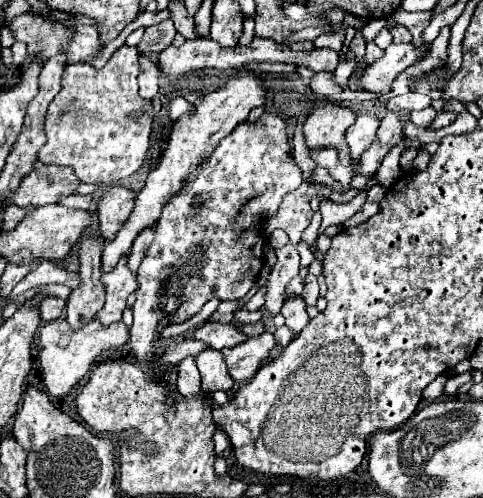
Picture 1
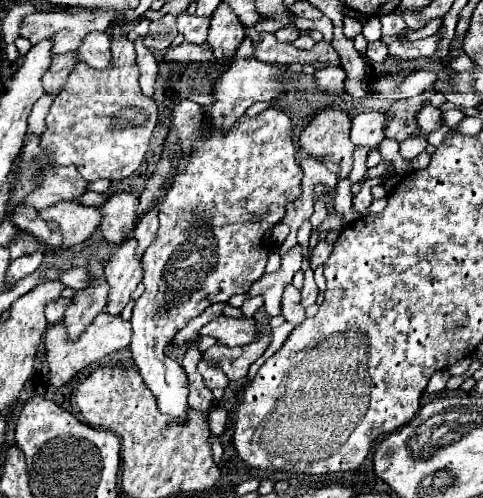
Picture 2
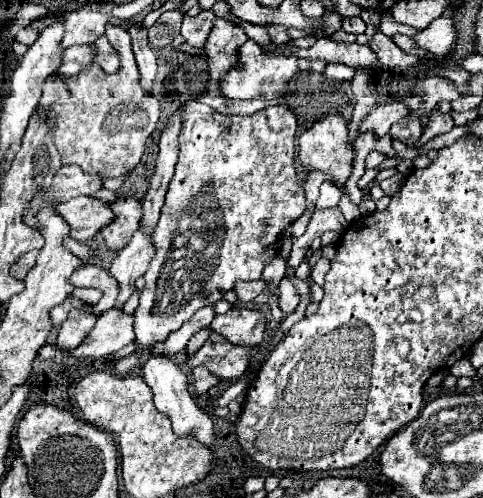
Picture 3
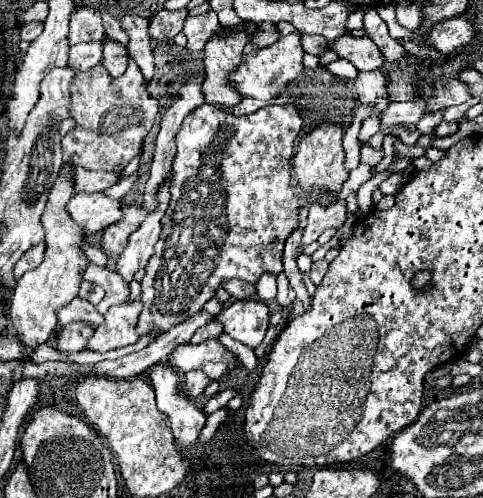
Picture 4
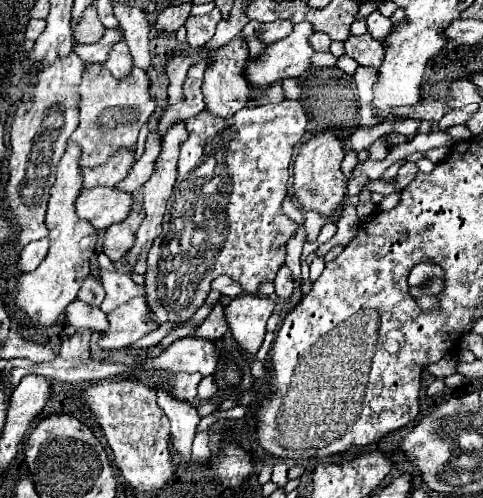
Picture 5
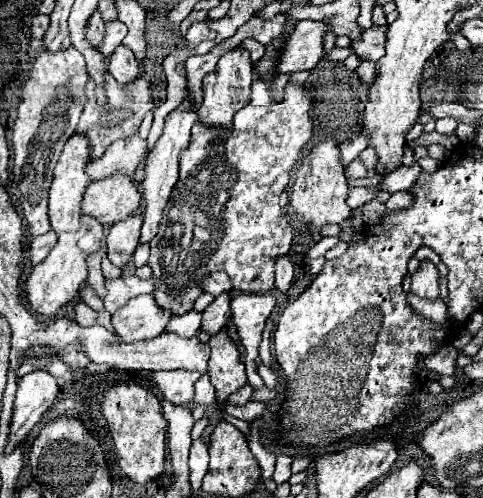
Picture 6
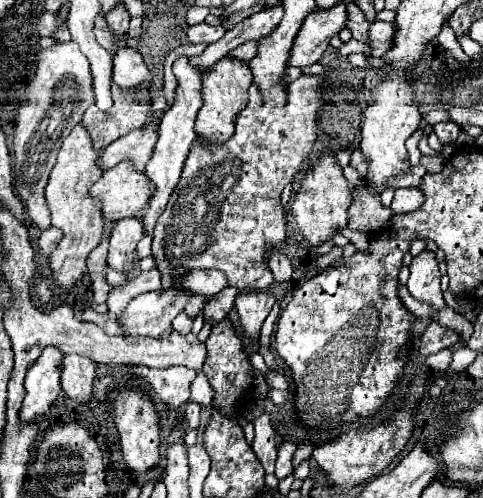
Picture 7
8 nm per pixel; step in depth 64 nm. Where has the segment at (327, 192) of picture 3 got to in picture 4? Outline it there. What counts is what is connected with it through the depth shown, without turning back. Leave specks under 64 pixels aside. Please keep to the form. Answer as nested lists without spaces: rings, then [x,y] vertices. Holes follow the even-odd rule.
[[[360,164],[358,168],[354,168],[354,170],[350,172],[350,178],[344,182],[344,186],[340,188],[340,192],[336,192],[336,200],[344,200],[350,192],[358,192],[358,188],[360,188],[364,182],[368,182],[372,176],[374,176],[374,174],[372,174],[372,168],[366,166],[366,164]]]

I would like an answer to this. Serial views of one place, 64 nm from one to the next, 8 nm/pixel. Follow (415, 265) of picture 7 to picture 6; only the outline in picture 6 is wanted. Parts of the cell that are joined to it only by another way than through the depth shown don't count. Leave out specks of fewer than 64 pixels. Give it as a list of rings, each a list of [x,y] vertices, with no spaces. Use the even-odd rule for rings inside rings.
[[[422,262],[420,272],[412,276],[412,292],[422,298],[438,296],[438,270],[432,262]]]

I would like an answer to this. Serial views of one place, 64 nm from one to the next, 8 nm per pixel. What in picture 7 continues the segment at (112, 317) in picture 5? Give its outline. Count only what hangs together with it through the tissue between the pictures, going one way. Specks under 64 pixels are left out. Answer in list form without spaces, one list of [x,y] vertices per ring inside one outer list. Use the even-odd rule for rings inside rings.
[[[176,290],[136,296],[118,318],[124,336],[162,336],[188,300],[190,296],[186,292]]]

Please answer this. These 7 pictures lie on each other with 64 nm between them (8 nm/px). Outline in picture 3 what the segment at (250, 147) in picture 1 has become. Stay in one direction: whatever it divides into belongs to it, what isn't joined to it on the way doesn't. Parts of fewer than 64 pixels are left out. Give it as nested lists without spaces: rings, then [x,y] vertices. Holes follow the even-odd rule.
[[[190,100],[184,104],[184,112],[180,114],[180,156],[178,156],[178,164],[176,164],[176,172],[174,178],[170,182],[168,194],[166,194],[166,202],[162,208],[162,216],[160,222],[152,234],[152,246],[156,250],[144,280],[146,286],[140,294],[140,304],[134,310],[134,332],[136,332],[136,352],[142,350],[150,350],[154,348],[158,342],[164,342],[168,338],[170,332],[176,332],[184,322],[188,322],[196,310],[200,310],[206,304],[214,304],[218,300],[224,298],[224,294],[228,290],[234,290],[234,282],[238,280],[260,280],[264,268],[272,262],[272,258],[278,254],[276,248],[280,248],[280,232],[286,232],[286,228],[290,228],[290,224],[294,222],[294,218],[300,218],[304,212],[304,188],[302,182],[298,178],[298,170],[296,170],[296,156],[294,156],[294,138],[296,138],[296,116],[286,108],[286,106],[268,106],[252,116],[228,116],[228,114],[220,114],[214,108],[198,102],[198,100]],[[150,356],[144,364],[142,364],[142,378],[144,382],[150,386],[152,394],[154,394],[154,404],[158,408],[158,412],[166,412],[172,420],[172,428],[176,434],[188,434],[192,432],[196,439],[206,447],[211,447],[216,438],[214,432],[214,420],[208,412],[204,412],[202,408],[196,406],[192,392],[190,392],[190,378],[188,372],[182,370],[176,362],[172,362],[166,356]]]

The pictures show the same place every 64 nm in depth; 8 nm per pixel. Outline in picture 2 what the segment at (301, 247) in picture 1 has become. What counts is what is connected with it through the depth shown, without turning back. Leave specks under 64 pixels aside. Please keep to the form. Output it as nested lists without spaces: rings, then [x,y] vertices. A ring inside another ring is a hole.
[[[310,220],[303,222],[302,226],[298,230],[297,242],[302,246],[302,255],[303,260],[306,260],[309,257],[308,245],[311,235],[311,224]]]

